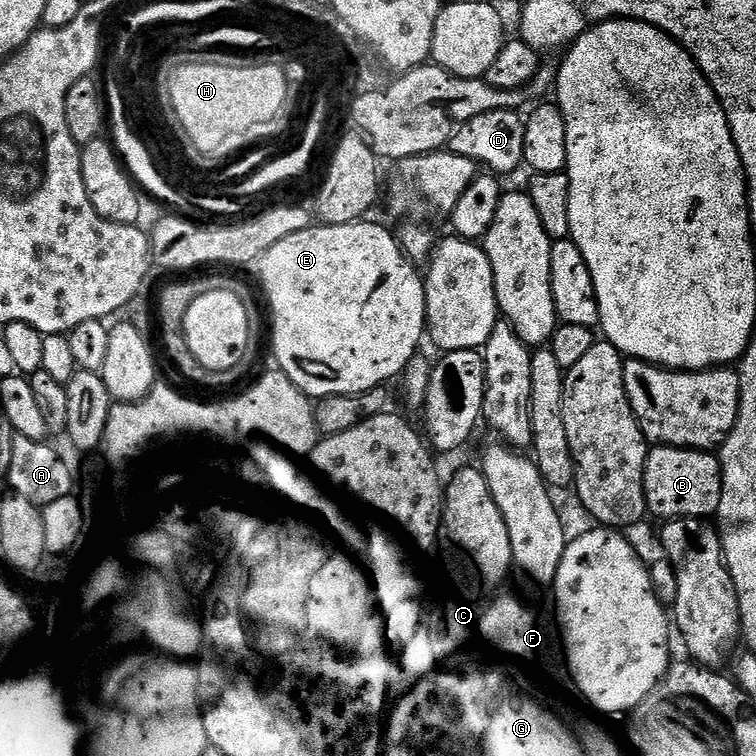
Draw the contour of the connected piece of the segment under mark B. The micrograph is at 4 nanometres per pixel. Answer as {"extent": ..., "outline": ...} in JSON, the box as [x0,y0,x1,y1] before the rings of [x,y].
{"extent":[644,444,724,518],"outline":[[[675,444],[653,447],[648,453],[648,461],[644,467],[644,481],[649,509],[664,516],[663,518],[677,516],[708,518],[720,511],[724,479],[720,469],[720,457],[711,451],[677,448]]]}

